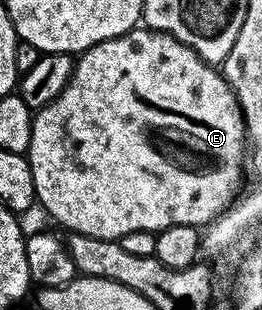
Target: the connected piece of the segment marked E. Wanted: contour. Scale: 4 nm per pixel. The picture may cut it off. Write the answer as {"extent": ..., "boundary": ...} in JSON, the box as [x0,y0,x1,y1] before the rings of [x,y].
{"extent":[25,27,245,241],"boundary":[[[136,27],[125,35],[89,47],[78,54],[75,70],[61,95],[53,99],[45,108],[33,116],[33,136],[25,154],[29,167],[33,171],[33,187],[36,202],[56,221],[64,225],[64,230],[80,233],[86,237],[96,237],[106,241],[118,241],[120,237],[133,231],[145,231],[158,234],[161,229],[174,225],[194,225],[206,227],[219,214],[227,210],[240,192],[239,180],[245,177],[245,130],[243,112],[239,100],[224,79],[222,72],[214,65],[202,61],[187,45],[167,33],[158,33],[155,29]]]}

